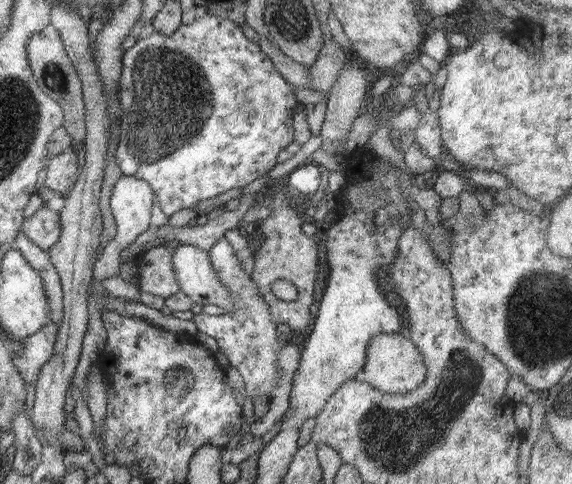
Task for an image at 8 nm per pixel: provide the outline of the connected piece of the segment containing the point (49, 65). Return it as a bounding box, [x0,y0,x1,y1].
[27,24,86,144]

